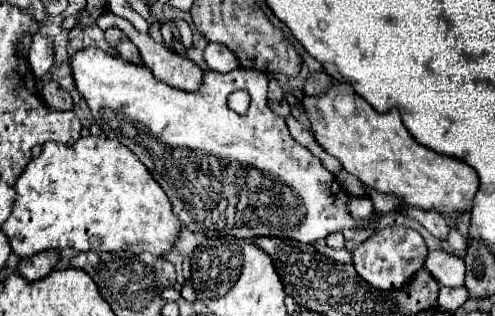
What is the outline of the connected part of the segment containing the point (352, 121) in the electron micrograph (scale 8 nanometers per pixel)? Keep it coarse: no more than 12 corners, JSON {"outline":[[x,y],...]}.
{"outline":[[339,83],[305,95],[315,141],[371,189],[453,219],[473,207],[467,163],[409,137],[399,111]]}

